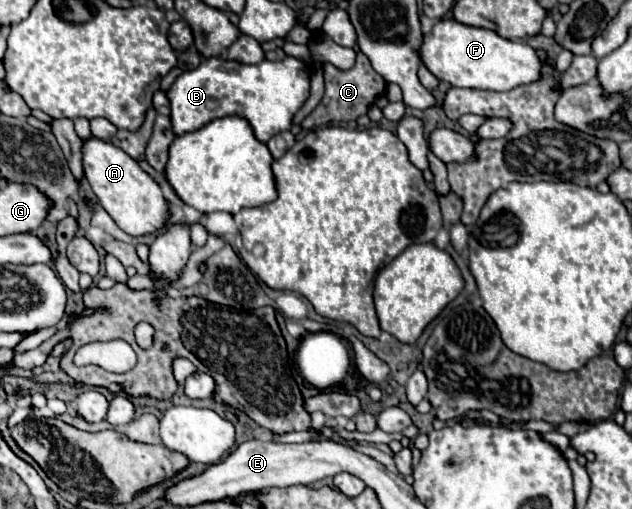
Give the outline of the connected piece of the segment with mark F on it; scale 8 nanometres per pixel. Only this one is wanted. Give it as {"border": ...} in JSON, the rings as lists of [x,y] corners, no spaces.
{"border":[[[438,20],[434,24],[432,34],[422,42],[420,58],[438,80],[446,80],[458,88],[504,92],[542,78],[542,60],[532,46],[518,40],[506,40],[494,30],[466,26],[456,20]]]}

